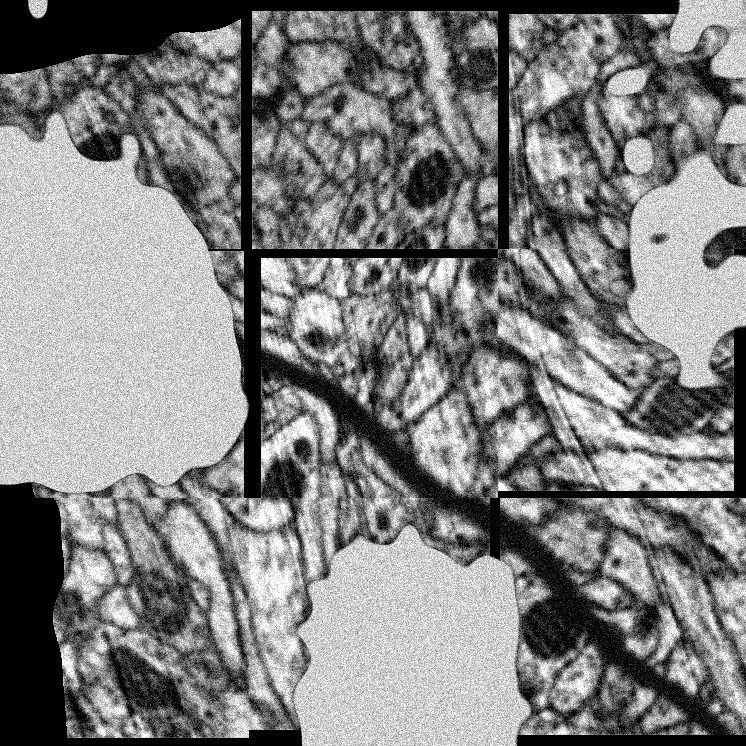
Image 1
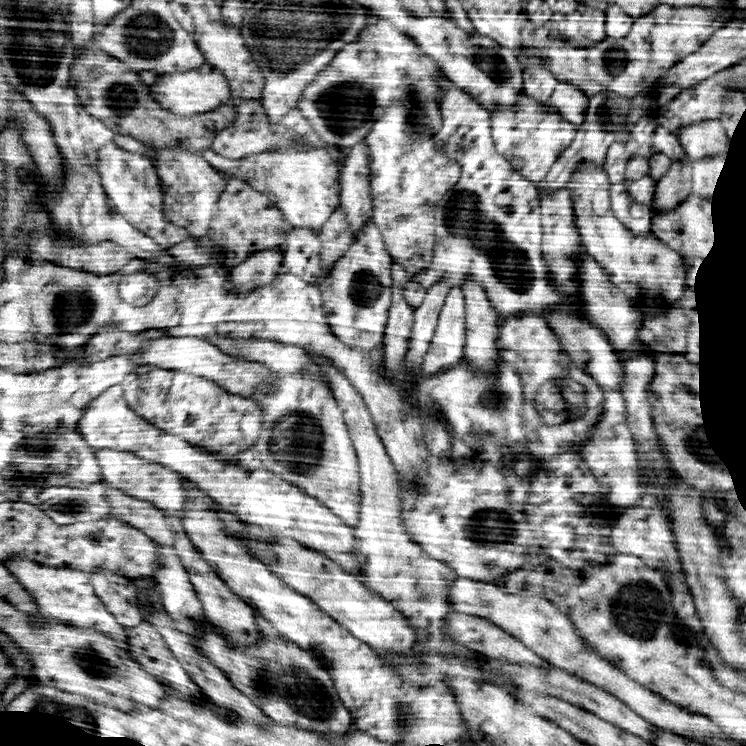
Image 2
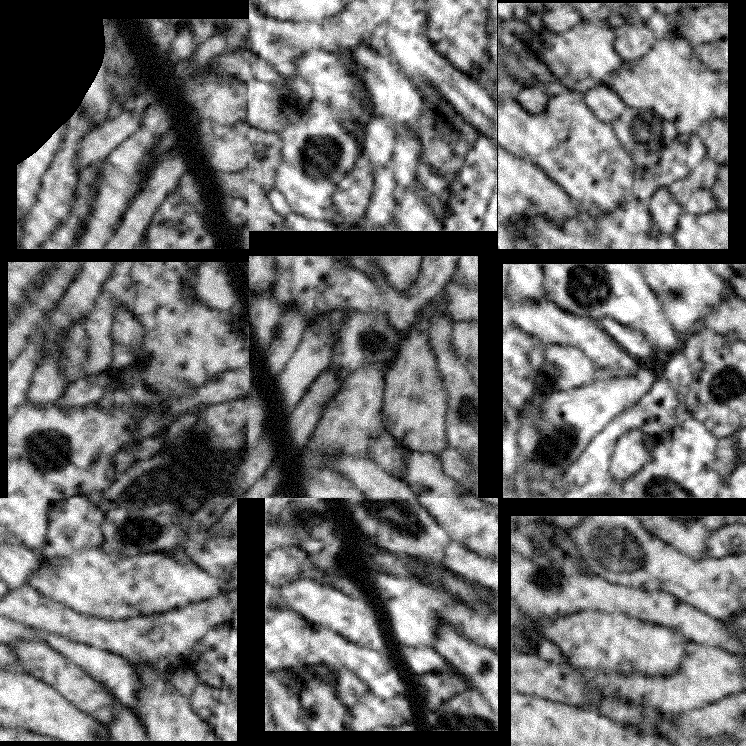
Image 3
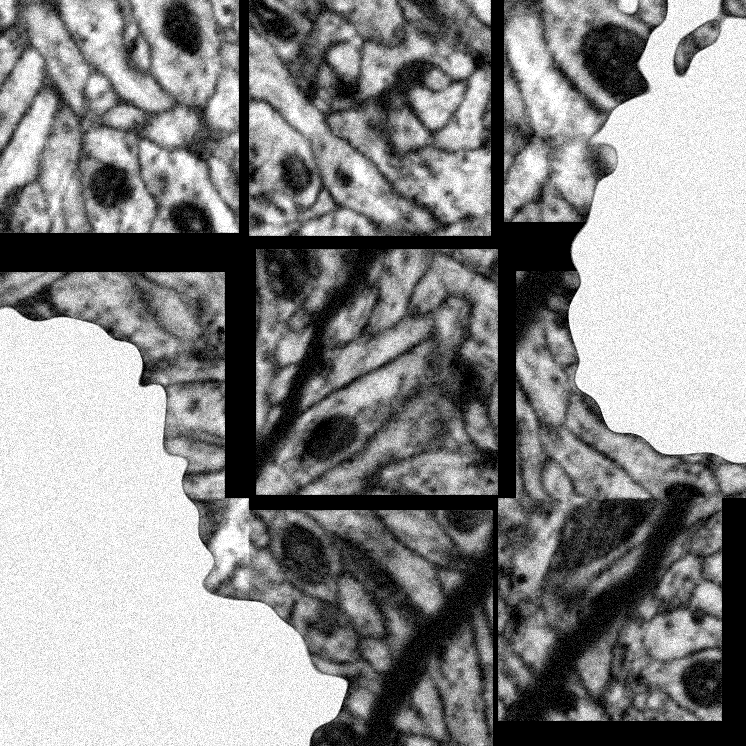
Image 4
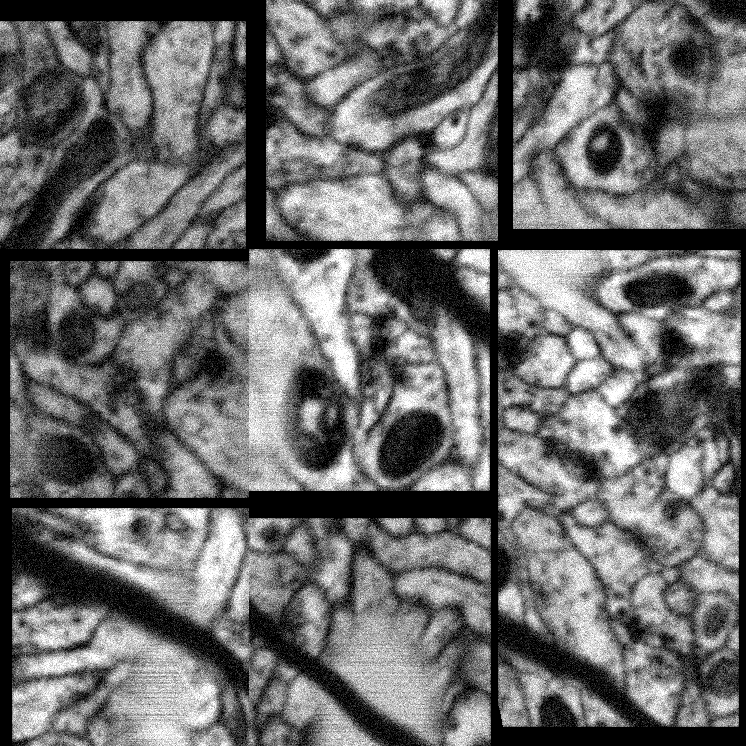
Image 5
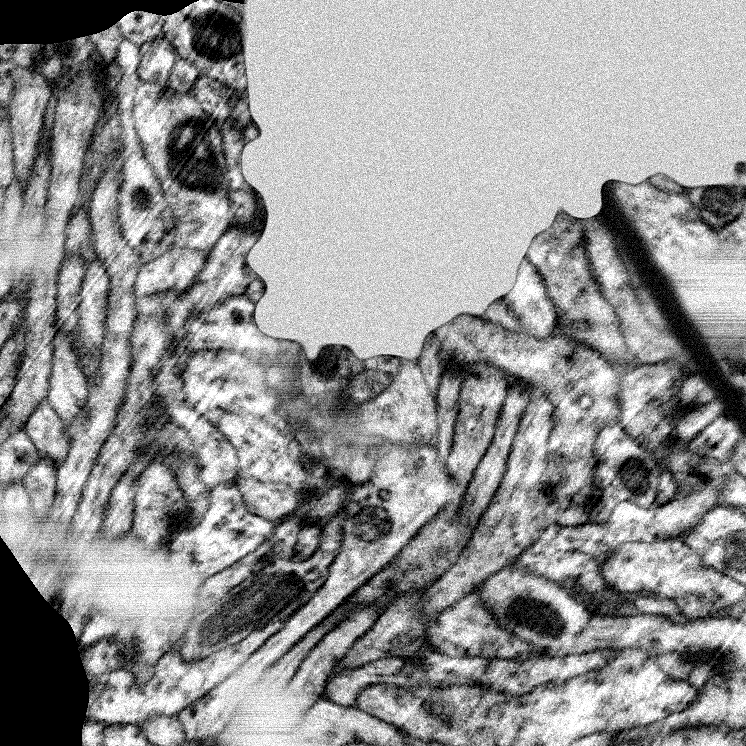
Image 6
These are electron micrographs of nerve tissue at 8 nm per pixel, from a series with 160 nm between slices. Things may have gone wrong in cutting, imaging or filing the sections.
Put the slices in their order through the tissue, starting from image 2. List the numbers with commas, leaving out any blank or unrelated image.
2, 3, 6, 4, 5, 1

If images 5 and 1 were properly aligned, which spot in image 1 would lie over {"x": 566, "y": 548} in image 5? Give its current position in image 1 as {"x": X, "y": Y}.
{"x": 184, "y": 130}

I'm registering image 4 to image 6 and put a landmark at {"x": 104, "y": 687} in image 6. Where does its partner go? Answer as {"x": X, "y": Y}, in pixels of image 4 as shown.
{"x": 502, "y": 546}

